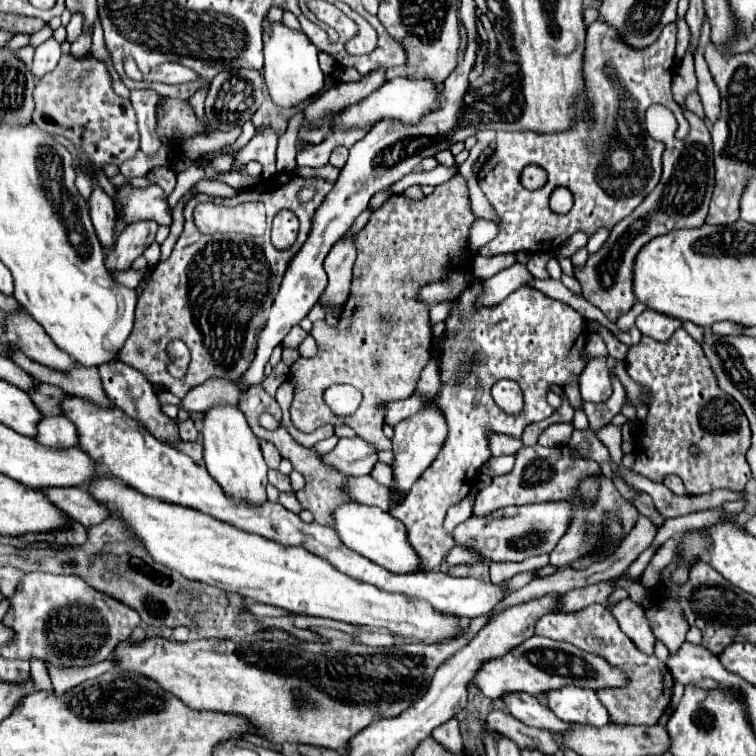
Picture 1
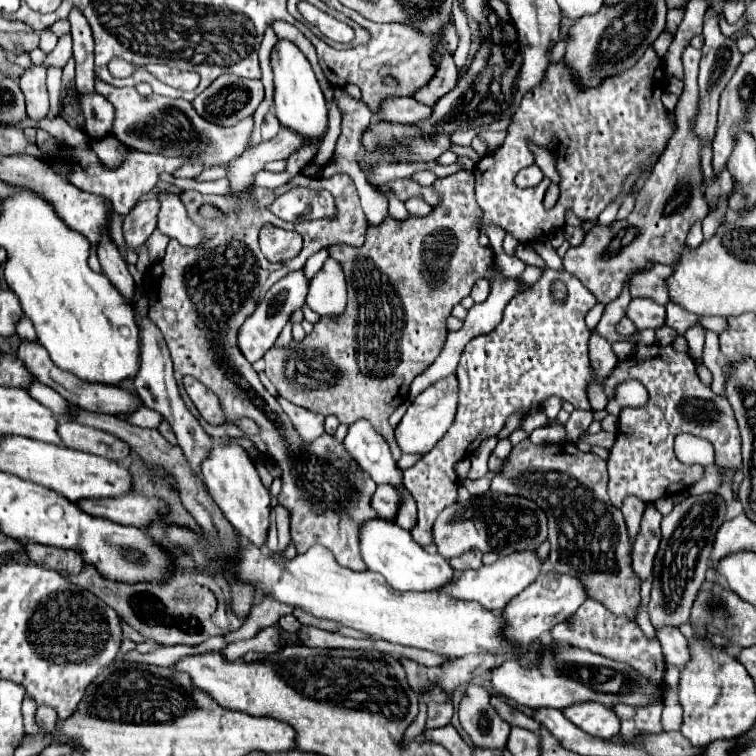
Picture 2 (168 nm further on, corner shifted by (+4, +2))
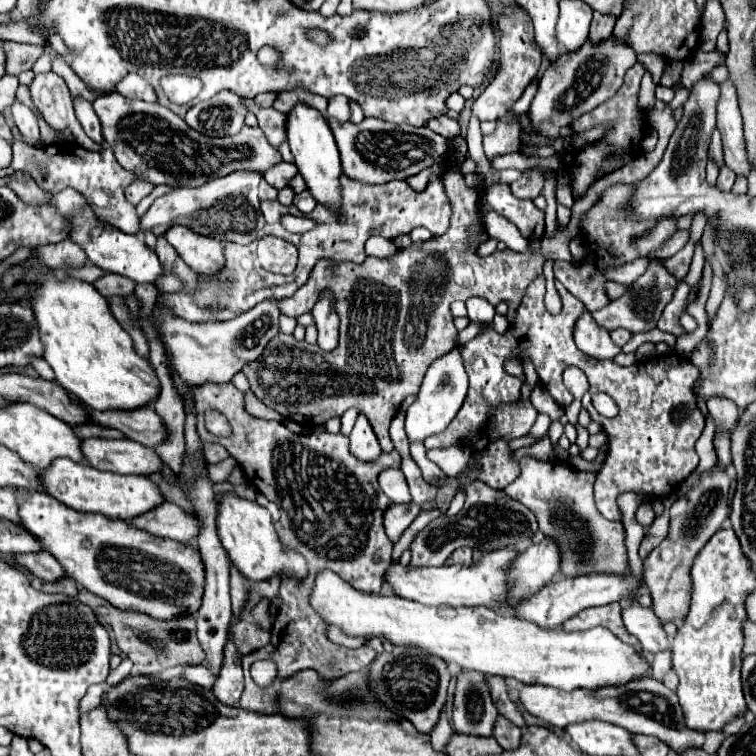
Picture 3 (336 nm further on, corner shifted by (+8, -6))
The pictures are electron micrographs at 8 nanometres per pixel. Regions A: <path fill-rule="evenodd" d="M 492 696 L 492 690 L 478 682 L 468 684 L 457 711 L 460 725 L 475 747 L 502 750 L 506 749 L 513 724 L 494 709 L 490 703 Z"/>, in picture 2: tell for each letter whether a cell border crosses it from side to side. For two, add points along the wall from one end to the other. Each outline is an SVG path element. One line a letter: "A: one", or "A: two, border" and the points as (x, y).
A: one

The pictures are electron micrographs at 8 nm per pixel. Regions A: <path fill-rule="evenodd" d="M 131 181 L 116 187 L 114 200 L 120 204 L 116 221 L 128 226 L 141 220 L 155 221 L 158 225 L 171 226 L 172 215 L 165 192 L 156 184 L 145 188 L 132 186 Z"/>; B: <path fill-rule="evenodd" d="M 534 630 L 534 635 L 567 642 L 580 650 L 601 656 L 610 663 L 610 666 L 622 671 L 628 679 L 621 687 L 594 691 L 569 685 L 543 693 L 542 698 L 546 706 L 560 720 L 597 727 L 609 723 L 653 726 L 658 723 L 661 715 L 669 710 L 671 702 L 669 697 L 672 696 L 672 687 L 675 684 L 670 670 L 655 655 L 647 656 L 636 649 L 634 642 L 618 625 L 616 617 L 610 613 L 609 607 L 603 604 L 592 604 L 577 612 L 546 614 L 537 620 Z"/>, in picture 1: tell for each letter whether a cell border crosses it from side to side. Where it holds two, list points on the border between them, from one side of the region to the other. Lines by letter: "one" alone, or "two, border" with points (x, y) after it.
A: one
B: two, border (596, 691), (596, 697), (607, 711), (611, 722)

